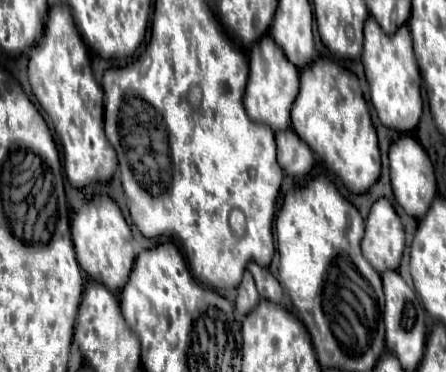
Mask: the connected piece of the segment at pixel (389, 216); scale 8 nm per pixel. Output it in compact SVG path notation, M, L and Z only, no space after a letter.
M381 197L373 203L367 217L361 249L363 249L365 259L379 273L399 267L401 255L405 249L405 231L389 199Z

